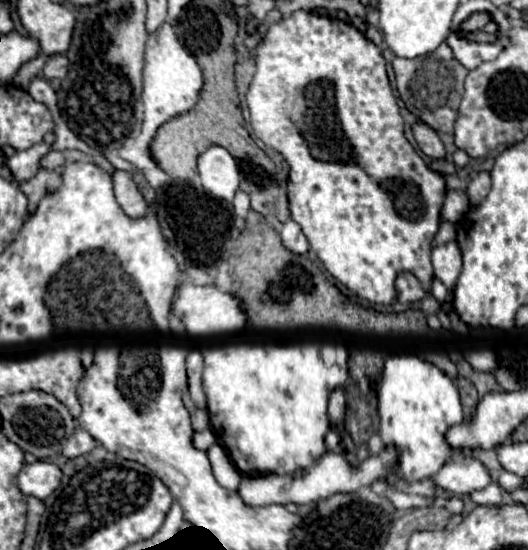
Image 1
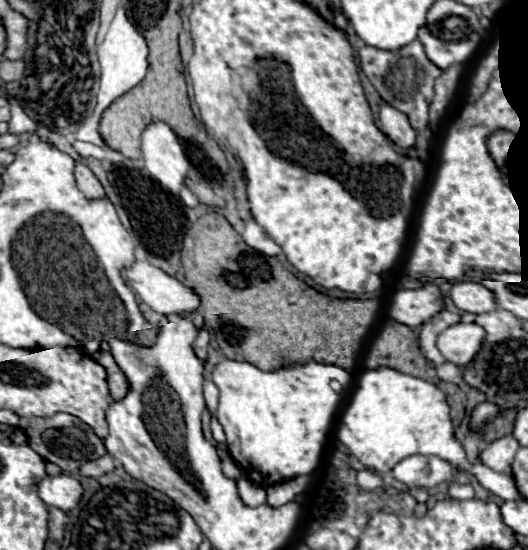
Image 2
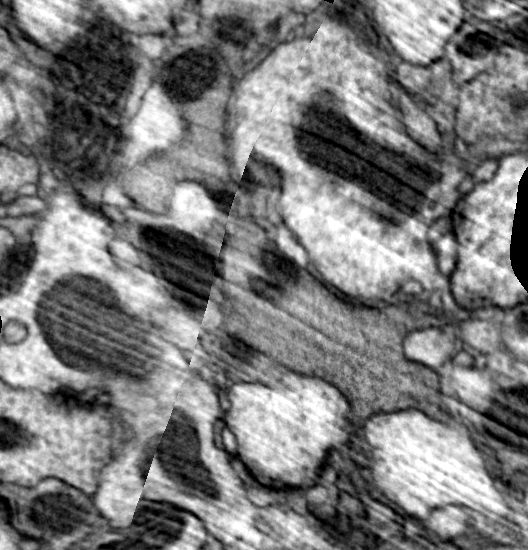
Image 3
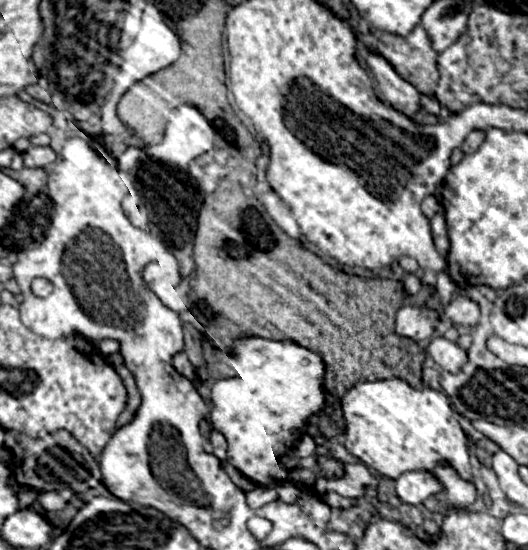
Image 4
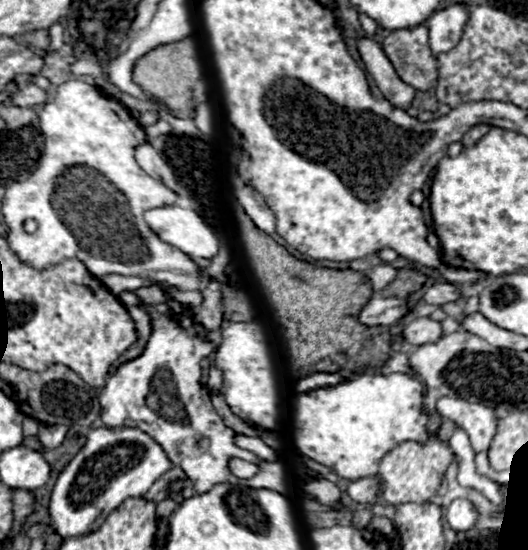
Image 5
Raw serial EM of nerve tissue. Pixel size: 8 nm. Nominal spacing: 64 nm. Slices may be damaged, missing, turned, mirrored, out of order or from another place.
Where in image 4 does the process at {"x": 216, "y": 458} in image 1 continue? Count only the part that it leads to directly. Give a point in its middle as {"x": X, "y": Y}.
{"x": 258, "y": 497}

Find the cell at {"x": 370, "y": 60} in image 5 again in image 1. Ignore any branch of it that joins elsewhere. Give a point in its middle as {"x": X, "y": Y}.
{"x": 427, "y": 138}

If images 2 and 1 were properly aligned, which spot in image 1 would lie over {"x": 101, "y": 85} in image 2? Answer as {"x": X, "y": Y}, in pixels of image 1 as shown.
{"x": 144, "y": 99}

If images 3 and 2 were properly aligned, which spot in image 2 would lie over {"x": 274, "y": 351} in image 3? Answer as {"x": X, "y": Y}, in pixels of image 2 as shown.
{"x": 266, "y": 329}

